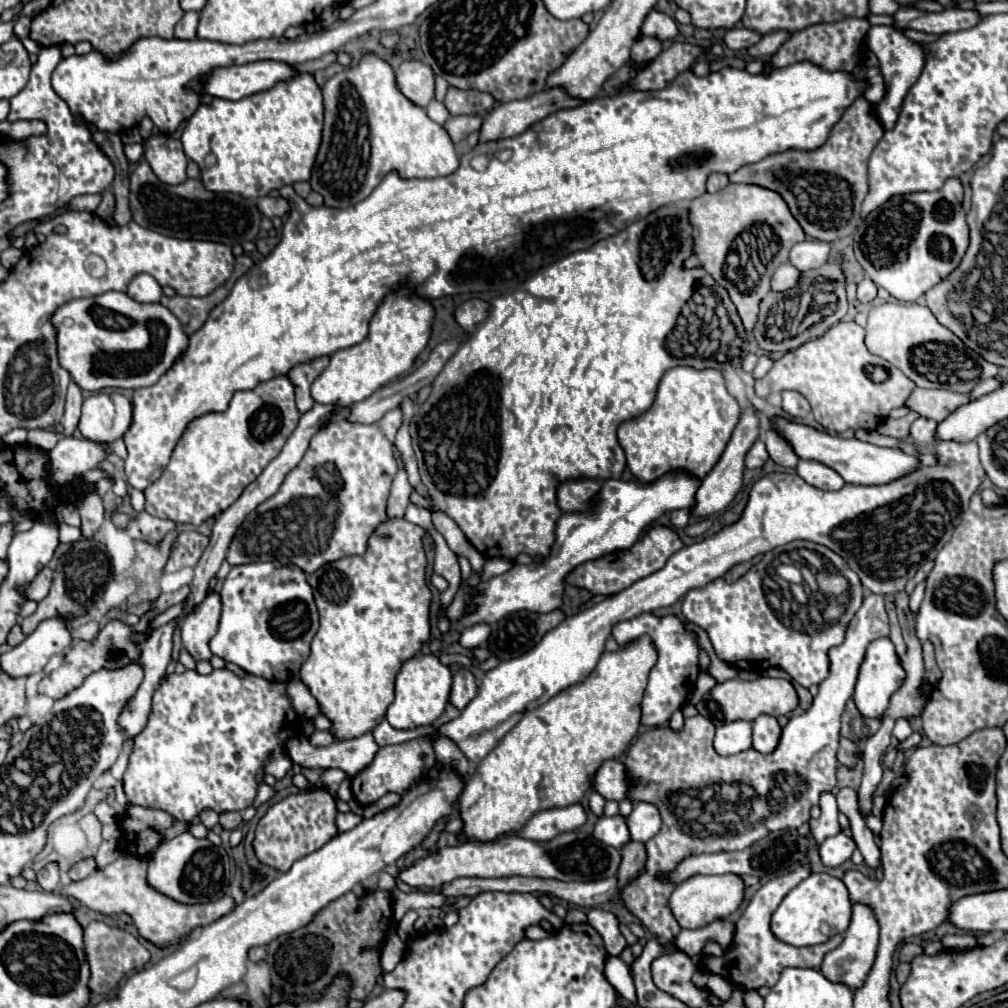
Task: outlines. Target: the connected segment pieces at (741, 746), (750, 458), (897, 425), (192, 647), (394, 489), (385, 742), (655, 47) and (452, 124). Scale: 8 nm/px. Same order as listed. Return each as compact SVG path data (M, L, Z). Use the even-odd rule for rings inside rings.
M747 720L723 724L717 728L715 734L715 750L723 756L749 750L753 746L751 734L753 734L753 724Z
M757 440L755 444L753 444L753 448L747 452L747 456L745 456L745 466L747 468L761 468L765 462L767 462L767 458L769 458L769 454L767 454L767 448L765 448L765 444L761 442L761 440Z
M909 412L905 418L899 418L899 420L885 420L883 424L879 424L877 432L883 434L883 436L891 436L891 438L901 438L901 440L907 440L909 438L909 426L919 418L917 412Z
M207 592L201 604L195 604L189 614L183 618L181 636L183 646L195 660L209 660L209 640L217 632L221 618L221 598L217 592Z
M401 464L397 476L393 478L393 486L391 486L391 494L389 494L389 502L387 502L387 514L391 518L403 518L405 516L405 508L409 504L409 496L411 496L411 484L407 480L407 472L405 466Z
M383 718L375 728L373 728L373 738L379 746L389 746L389 744L403 744L403 742L409 742L413 738L419 738L421 734L433 734L435 728L433 726L421 726L421 728L415 728L415 730L395 730L389 726L389 722Z
M639 36L631 48L631 60L635 62L649 62L661 52L661 42L651 36Z
M461 114L461 116L451 116L443 126L447 128L451 140L455 144L467 140L467 136L471 132L479 132L483 124L483 116L481 114Z

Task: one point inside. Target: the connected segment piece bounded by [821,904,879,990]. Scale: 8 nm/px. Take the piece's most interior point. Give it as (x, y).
(849, 964)

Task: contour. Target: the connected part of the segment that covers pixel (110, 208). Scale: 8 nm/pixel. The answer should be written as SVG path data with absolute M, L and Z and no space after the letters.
M105 190L103 192L103 200L101 200L101 204L97 206L97 216L101 216L103 220L109 220L111 216L113 216L113 212L115 212L115 196L113 196L113 192L111 190Z

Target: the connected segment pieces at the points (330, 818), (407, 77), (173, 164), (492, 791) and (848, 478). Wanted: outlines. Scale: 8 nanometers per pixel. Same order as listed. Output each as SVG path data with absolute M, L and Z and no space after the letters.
M325 790L291 794L285 800L269 806L267 814L257 824L255 840L253 840L253 848L259 862L285 872L285 868L289 868L293 860L299 860L301 856L315 852L317 848L321 848L321 844L327 844L329 838L337 834L335 816L337 816L335 800Z
M405 60L397 68L399 90L417 106L427 106L435 98L433 70L419 60Z
M149 136L145 140L145 160L153 166L155 176L165 184L183 184L187 180L187 156L175 138Z
M649 636L633 640L623 650L603 652L595 670L579 684L561 690L549 702L523 714L523 718L501 738L501 742L481 760L477 770L467 778L459 796L465 834L475 840L495 840L505 832L521 828L533 814L547 808L577 804L589 790L591 778L601 762L619 758L641 724L641 700L647 678L657 662L657 650Z
M775 418L771 424L781 436L787 438L787 442L793 446L793 450L797 452L799 458L817 460L817 462L827 464L837 474L841 474L841 478L849 484L863 484L863 486L889 484L889 482L899 480L899 478L921 468L919 458L905 454L903 450L897 450L897 448L881 448L881 446L875 446L875 444L869 444L869 442L861 442L857 438L845 440L841 436L831 436L827 432L819 432L819 430L803 426L803 424L787 422L783 418Z

